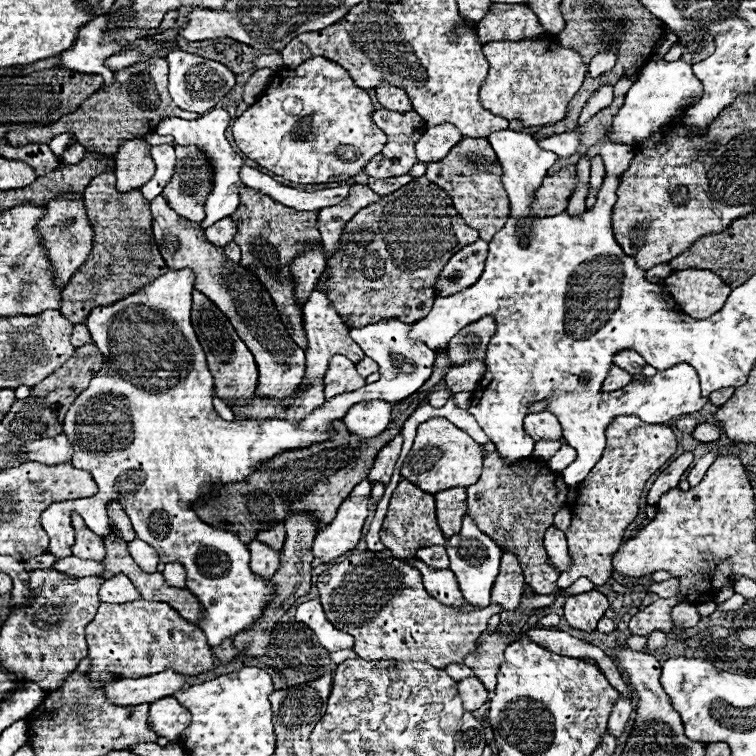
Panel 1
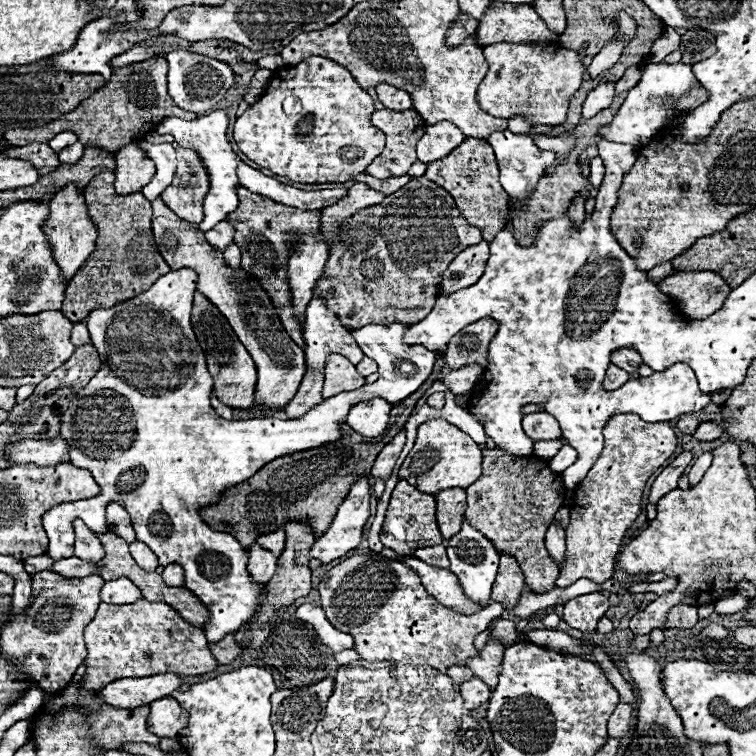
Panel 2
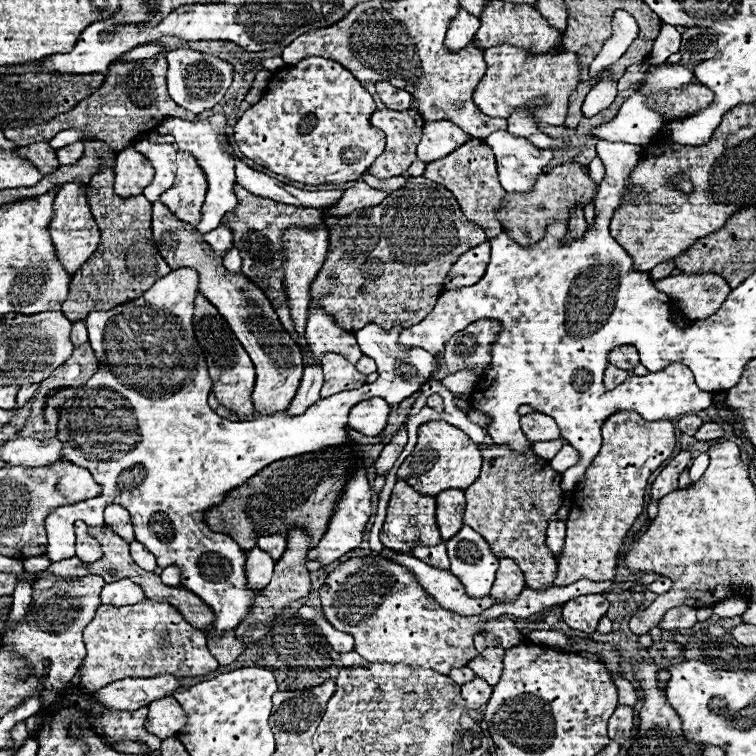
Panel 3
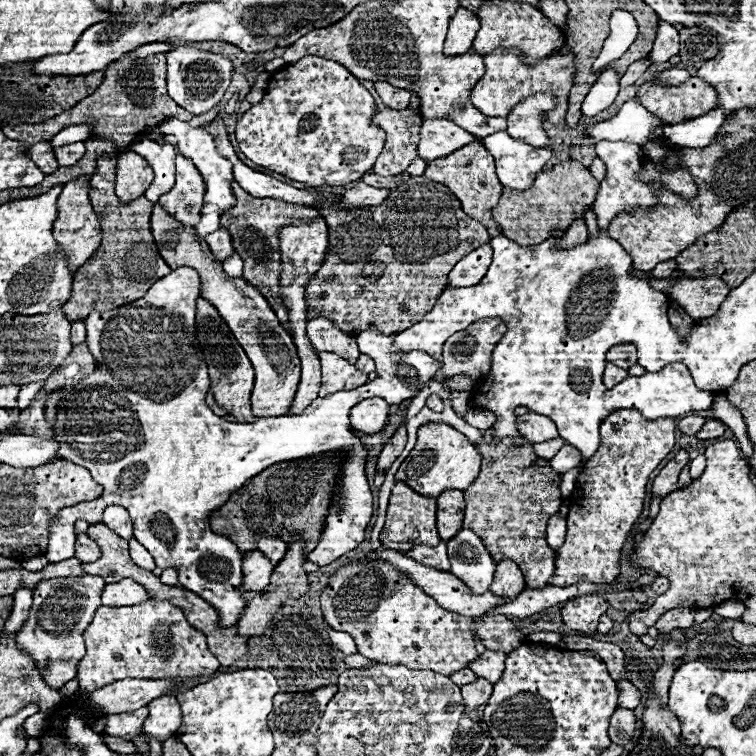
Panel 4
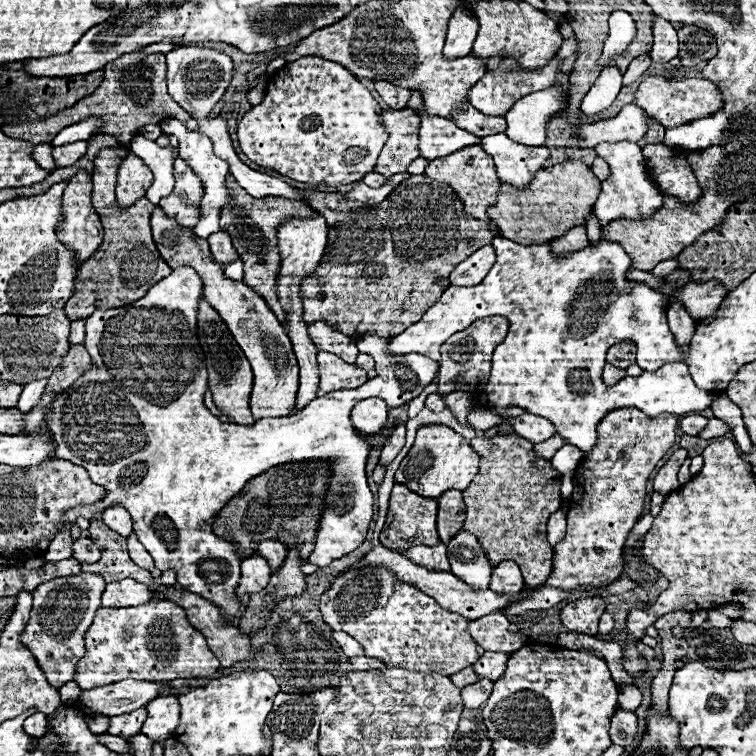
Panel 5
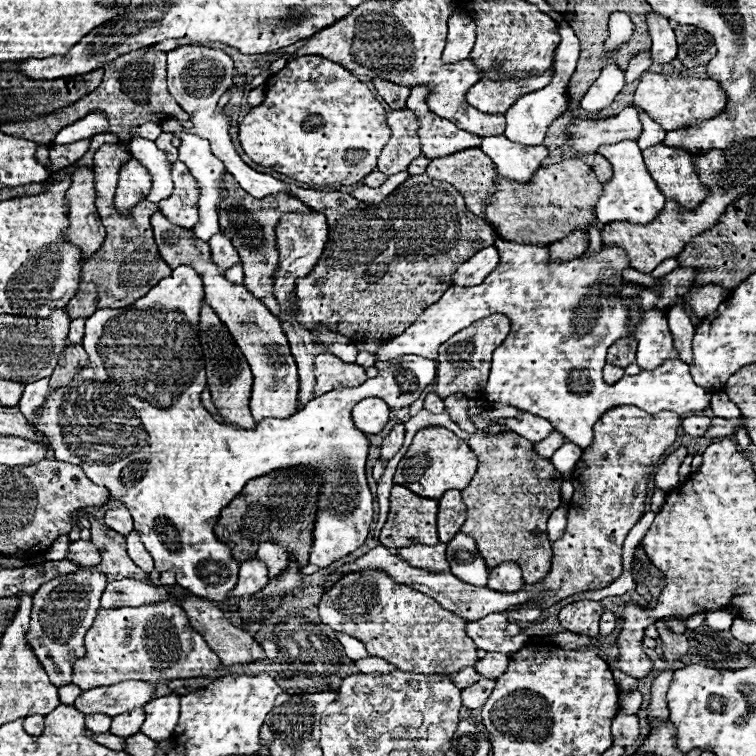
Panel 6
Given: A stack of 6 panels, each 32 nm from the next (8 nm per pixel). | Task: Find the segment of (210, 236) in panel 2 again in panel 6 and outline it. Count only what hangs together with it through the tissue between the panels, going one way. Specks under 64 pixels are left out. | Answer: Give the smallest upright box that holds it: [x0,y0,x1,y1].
[210,234,240,274]

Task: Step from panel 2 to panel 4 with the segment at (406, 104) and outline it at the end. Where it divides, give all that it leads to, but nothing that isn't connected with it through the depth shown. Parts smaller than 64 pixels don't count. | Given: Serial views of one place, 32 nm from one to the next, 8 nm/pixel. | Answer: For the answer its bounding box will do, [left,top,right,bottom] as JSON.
[376,82,412,110]

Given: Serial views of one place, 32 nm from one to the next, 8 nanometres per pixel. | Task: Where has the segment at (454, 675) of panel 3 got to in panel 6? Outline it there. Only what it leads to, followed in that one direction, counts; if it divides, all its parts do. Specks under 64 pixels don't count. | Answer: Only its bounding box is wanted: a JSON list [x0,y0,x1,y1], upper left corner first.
[452,668,482,690]

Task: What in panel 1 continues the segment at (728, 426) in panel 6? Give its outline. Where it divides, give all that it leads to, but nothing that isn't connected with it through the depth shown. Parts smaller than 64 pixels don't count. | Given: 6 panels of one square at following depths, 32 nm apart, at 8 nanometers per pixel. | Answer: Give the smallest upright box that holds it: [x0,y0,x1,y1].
[692,422,720,442]

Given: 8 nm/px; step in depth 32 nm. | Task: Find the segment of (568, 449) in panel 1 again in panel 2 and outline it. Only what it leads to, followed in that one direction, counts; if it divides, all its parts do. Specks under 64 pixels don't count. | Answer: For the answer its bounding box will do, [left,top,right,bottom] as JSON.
[548,444,578,472]

